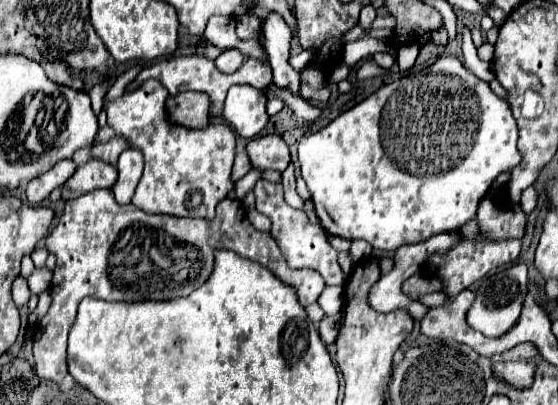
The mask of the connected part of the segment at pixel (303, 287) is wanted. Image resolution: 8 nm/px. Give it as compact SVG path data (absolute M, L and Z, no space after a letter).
M109 188L93 190L67 202L63 216L47 236L47 250L57 256L57 266L51 282L53 304L33 334L35 372L53 382L61 382L69 374L67 336L75 324L77 306L85 296L109 302L173 300L187 296L209 278L215 248L233 250L243 258L263 264L277 278L297 288L303 306L315 304L325 288L319 272L307 268L291 270L285 264L271 234L251 226L239 200L221 200L213 220L149 214L133 202L119 204Z

